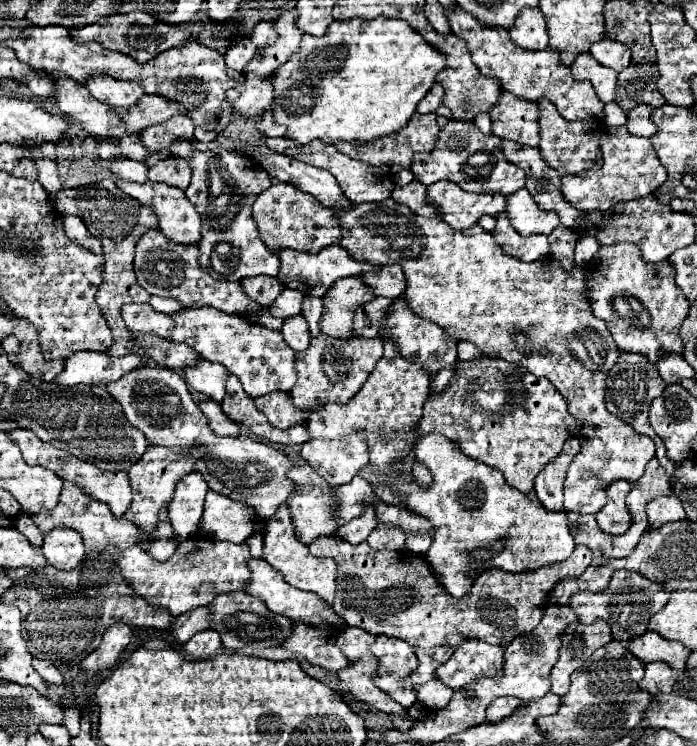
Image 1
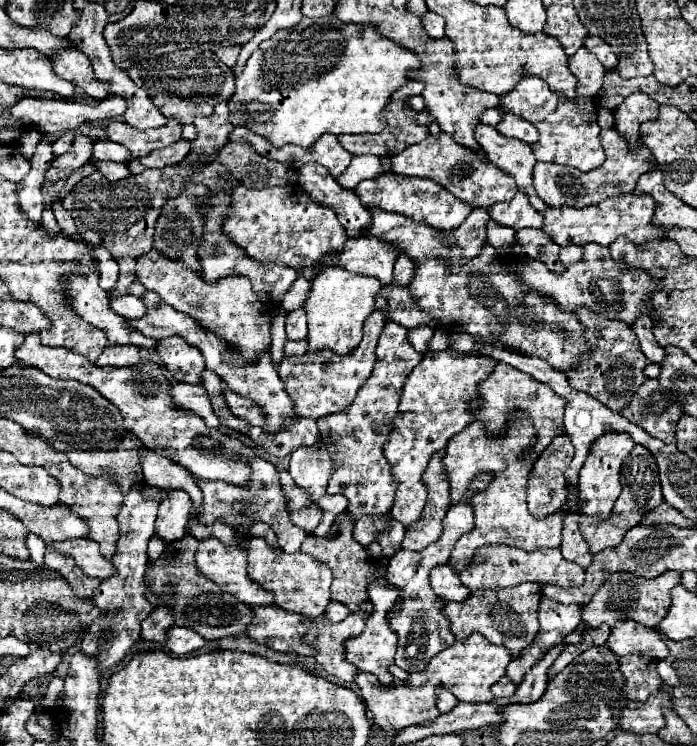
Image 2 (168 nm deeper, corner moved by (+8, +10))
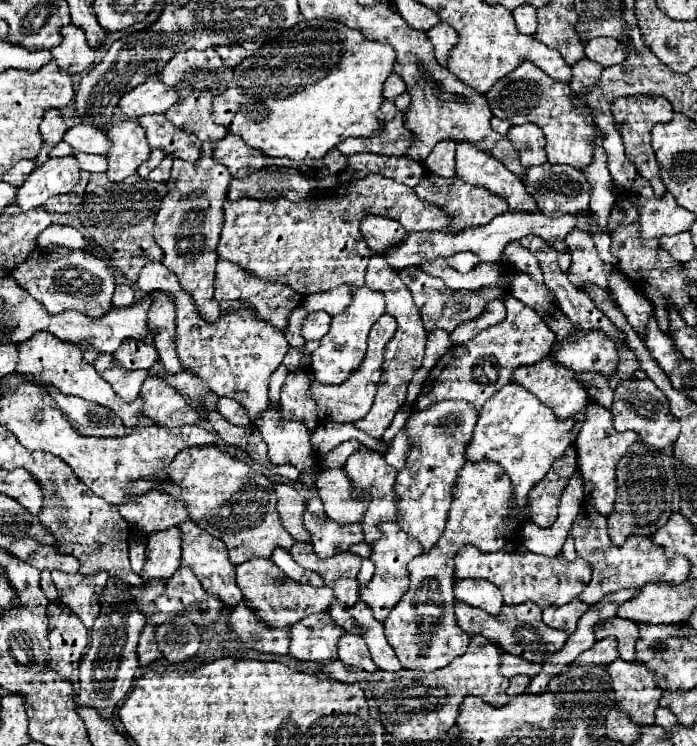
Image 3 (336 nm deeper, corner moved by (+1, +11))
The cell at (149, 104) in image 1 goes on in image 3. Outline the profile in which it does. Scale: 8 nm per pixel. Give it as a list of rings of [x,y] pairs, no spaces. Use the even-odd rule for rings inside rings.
[[[56,157],[36,167],[26,181],[16,189],[16,201],[22,211],[40,207],[46,199],[70,193],[78,183],[80,169],[74,157]]]

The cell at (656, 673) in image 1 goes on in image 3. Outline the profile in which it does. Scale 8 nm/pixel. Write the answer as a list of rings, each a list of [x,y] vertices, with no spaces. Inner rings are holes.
[[[616,659],[606,667],[612,691],[616,693],[616,709],[628,713],[636,725],[654,725],[654,711],[662,697],[662,689],[654,685],[654,675],[646,665],[634,665]]]

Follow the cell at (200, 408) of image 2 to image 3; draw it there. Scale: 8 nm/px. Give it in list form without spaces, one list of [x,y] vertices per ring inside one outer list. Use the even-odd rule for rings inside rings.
[[[148,377],[142,383],[140,397],[144,399],[144,407],[140,409],[140,415],[152,419],[156,425],[182,427],[188,423],[202,421],[202,413],[192,409],[176,389],[170,389],[158,377]]]

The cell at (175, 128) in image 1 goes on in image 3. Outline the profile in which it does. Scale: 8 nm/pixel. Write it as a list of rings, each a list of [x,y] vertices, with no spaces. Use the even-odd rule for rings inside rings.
[[[118,121],[108,129],[108,139],[112,141],[108,159],[108,179],[118,183],[130,175],[136,175],[136,169],[148,159],[150,145],[146,141],[144,129],[138,121]]]

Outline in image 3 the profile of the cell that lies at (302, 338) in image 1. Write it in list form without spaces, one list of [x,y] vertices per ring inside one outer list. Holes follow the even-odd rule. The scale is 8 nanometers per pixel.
[[[314,311],[314,313],[310,313],[306,317],[306,321],[304,321],[302,337],[306,341],[324,337],[328,333],[328,329],[330,329],[330,321],[332,321],[332,315],[328,315],[326,311]]]

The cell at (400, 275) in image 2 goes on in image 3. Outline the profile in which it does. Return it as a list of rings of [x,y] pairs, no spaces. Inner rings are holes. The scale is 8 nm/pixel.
[[[446,259],[432,261],[430,265],[422,265],[426,273],[432,277],[444,279],[450,289],[482,289],[494,281],[498,281],[498,265],[496,263],[478,263],[470,273],[458,273],[456,269],[446,265]]]

